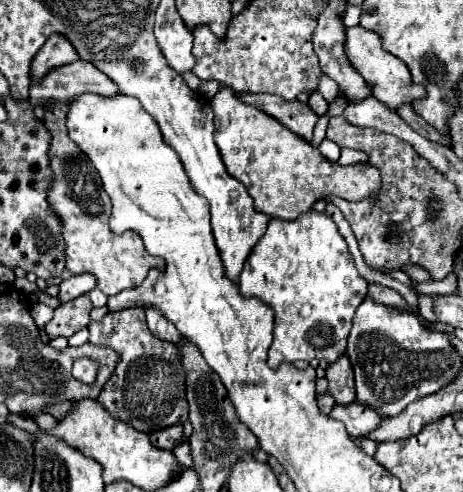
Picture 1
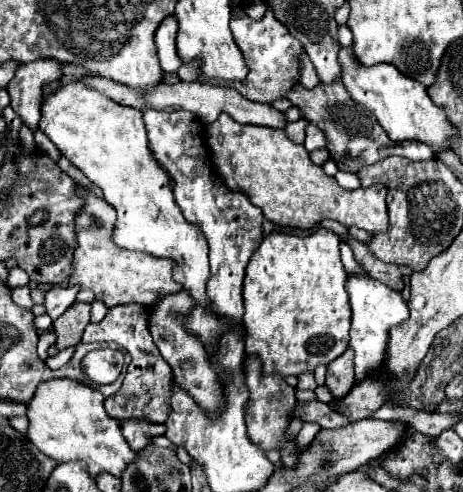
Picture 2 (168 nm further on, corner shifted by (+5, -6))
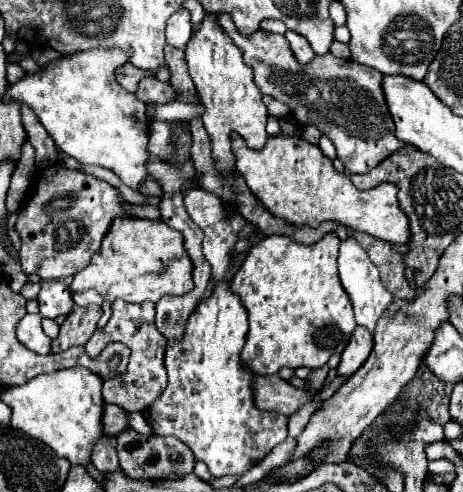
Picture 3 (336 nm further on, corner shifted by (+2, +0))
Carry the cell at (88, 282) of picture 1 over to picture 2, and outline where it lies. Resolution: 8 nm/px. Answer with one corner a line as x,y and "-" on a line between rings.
54,286
46,292
46,300
44,300
44,308
46,308
46,314
56,320
60,318
76,300
76,294
78,294
78,286

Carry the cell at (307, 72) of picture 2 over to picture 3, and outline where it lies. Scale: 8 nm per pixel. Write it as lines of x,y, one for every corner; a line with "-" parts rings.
287,30
287,32
285,32
285,38
289,40
289,46
291,46
291,50
293,50
293,56
295,56
295,60
297,60
301,66
307,66
307,64
315,58
309,42
307,42
301,34

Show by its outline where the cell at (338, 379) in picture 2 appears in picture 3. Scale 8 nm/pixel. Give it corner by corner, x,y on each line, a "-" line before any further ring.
357,326
349,344
347,344
347,348
341,354
337,376
339,378
353,376
357,372
357,368
367,360
371,348
373,348
373,336
369,332
365,332
365,328

